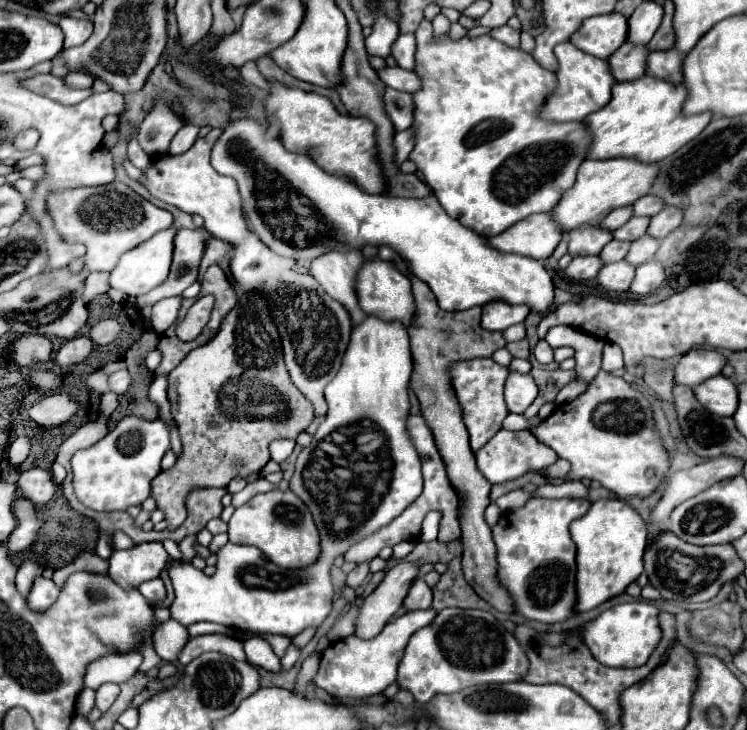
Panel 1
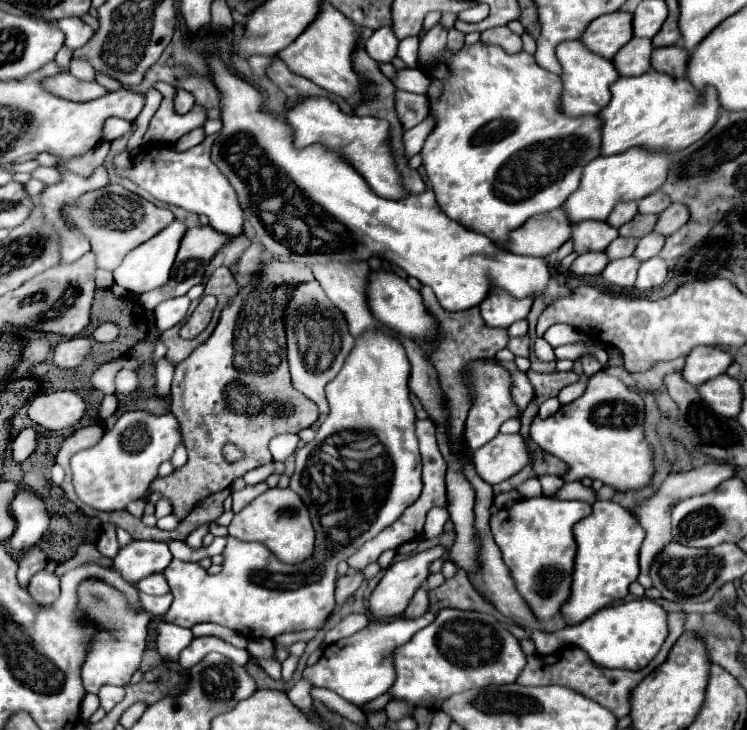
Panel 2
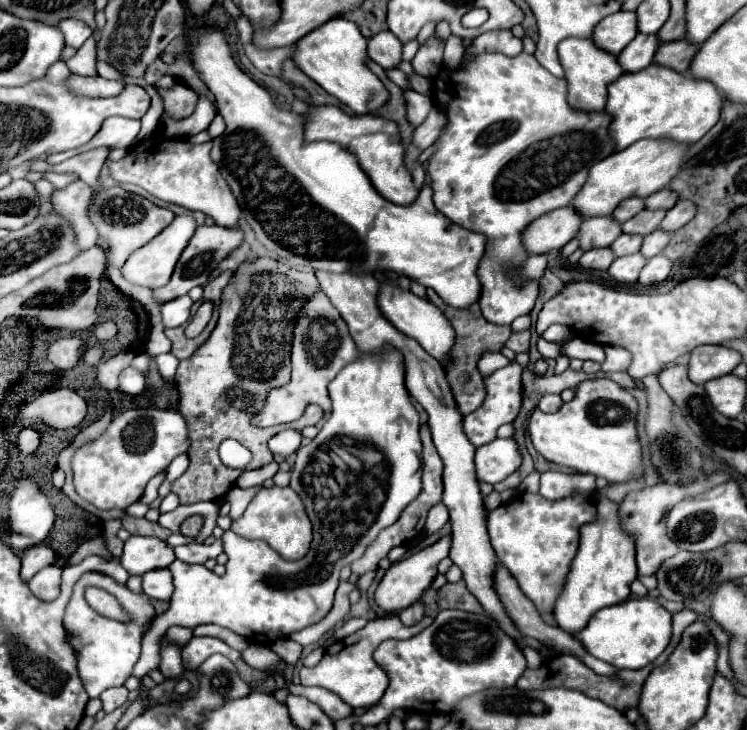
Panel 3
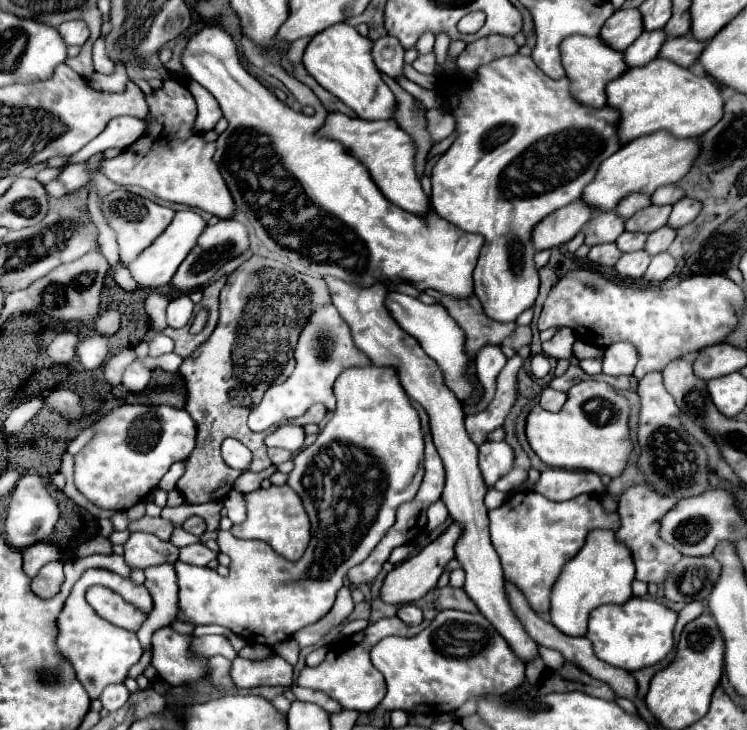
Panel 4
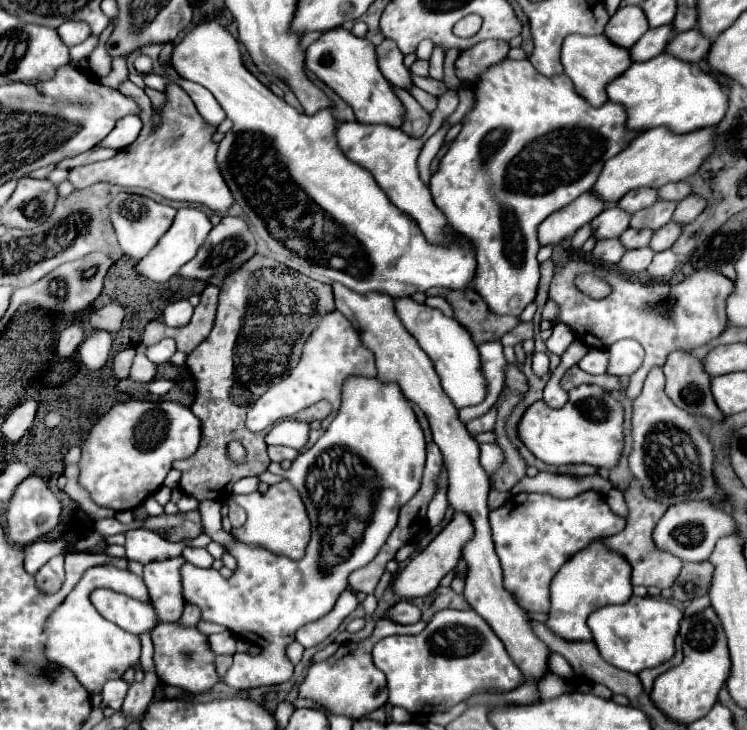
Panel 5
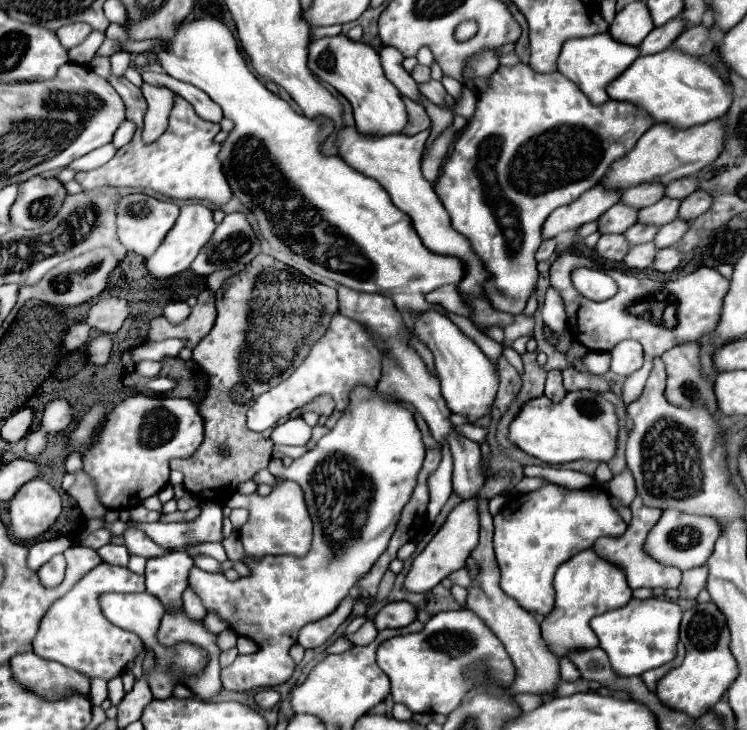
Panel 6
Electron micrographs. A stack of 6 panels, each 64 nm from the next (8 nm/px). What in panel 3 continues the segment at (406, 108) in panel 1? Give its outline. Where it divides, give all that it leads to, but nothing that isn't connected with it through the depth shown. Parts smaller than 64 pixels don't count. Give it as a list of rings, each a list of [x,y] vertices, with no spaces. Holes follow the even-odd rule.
[[[406,90],[406,108],[408,108],[408,120],[414,126],[420,126],[432,108],[432,102],[424,94],[418,94],[414,90]]]

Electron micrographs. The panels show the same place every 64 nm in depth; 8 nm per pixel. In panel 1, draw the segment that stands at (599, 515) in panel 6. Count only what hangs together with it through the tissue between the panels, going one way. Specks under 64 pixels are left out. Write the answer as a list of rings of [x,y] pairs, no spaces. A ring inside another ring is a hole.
[[[530,498],[522,508],[504,512],[498,524],[492,528],[494,542],[498,546],[500,580],[512,592],[516,600],[516,612],[526,620],[538,620],[554,624],[566,620],[574,612],[576,592],[576,544],[570,538],[568,526],[572,520],[584,516],[590,508],[588,500],[562,498]]]

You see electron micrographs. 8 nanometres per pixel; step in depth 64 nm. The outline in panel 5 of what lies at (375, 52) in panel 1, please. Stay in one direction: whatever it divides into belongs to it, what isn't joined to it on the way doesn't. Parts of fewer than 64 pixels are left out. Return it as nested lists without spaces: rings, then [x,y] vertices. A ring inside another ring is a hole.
[[[384,40],[378,48],[378,66],[382,70],[382,74],[386,76],[386,80],[390,80],[394,86],[410,90],[412,88],[412,78],[410,78],[410,70],[404,66],[404,54],[396,48],[396,44],[392,44],[392,40]]]

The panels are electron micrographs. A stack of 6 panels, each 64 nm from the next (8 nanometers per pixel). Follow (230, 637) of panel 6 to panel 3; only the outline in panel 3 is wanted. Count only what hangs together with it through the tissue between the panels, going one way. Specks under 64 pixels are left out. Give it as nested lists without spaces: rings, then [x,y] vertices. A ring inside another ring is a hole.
[[[192,638],[186,648],[182,650],[182,660],[184,660],[184,666],[188,670],[196,670],[208,656],[212,654],[224,654],[226,658],[230,658],[232,662],[240,660],[240,652],[230,648],[226,642],[222,642],[220,638]]]

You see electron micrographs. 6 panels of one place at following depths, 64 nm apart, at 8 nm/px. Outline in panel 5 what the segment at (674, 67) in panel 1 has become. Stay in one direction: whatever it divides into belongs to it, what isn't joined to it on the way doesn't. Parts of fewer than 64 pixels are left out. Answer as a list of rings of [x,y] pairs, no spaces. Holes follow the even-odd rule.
[[[692,28],[688,32],[678,32],[670,40],[666,52],[676,56],[676,58],[682,58],[686,62],[698,62],[708,54],[710,46],[712,46],[712,42],[704,34],[700,34],[700,30]]]

